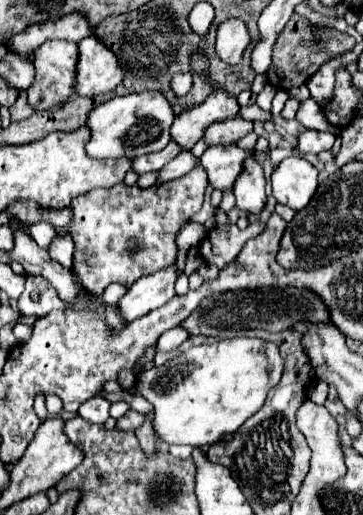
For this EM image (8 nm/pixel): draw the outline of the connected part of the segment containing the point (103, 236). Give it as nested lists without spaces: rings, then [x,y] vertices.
[[[198,164],[190,174],[162,184],[160,188],[128,188],[118,184],[114,188],[98,188],[90,194],[74,198],[74,220],[70,226],[58,228],[58,234],[72,234],[76,244],[72,270],[82,278],[86,290],[92,294],[102,294],[112,282],[130,288],[138,278],[172,266],[178,252],[174,242],[176,232],[184,220],[190,220],[190,216],[200,210],[206,186],[206,172]]]

